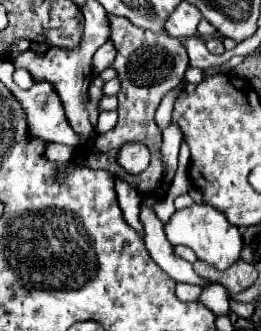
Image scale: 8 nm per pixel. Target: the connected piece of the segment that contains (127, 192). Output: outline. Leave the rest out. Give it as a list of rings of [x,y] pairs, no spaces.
[[[115,180],[115,190],[117,190],[117,198],[125,222],[143,238],[143,224],[139,220],[139,206],[143,198],[129,184],[123,184],[123,180]]]

